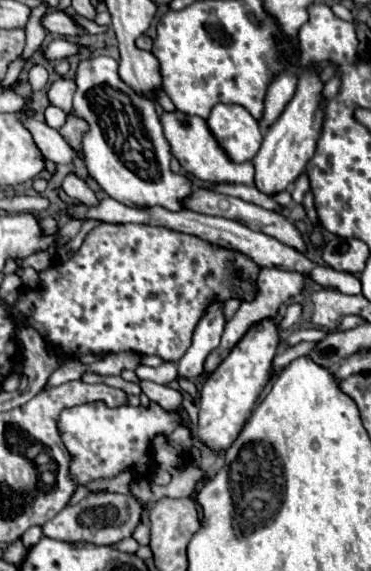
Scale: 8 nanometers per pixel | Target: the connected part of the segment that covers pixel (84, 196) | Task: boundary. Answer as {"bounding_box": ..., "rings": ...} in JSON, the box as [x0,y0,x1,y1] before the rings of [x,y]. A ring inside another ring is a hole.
{"bounding_box":[61,175,99,205],"rings":[[[67,175],[61,189],[71,197],[71,199],[77,199],[79,203],[85,203],[85,205],[95,205],[99,199],[95,197],[95,193],[87,187],[87,183],[83,179],[79,179],[77,175]]]}

